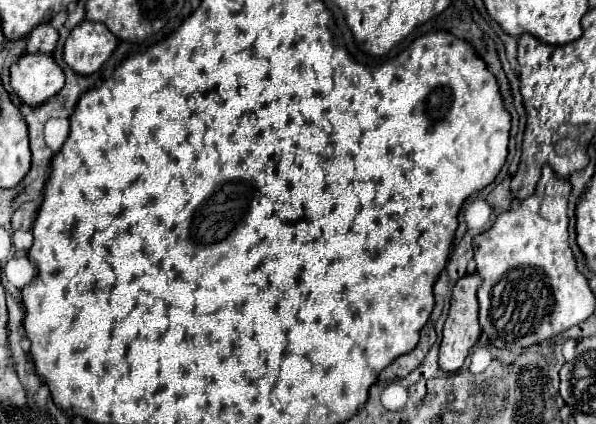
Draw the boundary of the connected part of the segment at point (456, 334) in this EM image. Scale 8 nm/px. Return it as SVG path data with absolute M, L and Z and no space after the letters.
M474 272L474 274L466 274L462 276L454 288L452 288L452 298L450 298L450 310L448 310L448 318L444 322L444 334L442 334L442 344L440 344L440 368L444 372L456 372L470 348L476 344L476 340L480 338L480 324L478 324L478 300L476 300L476 292L480 288L480 276Z

